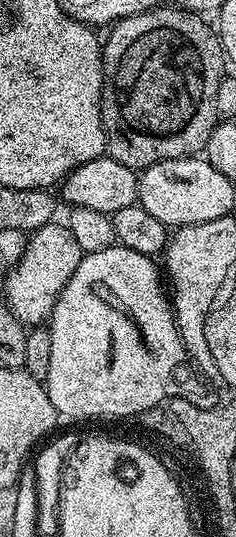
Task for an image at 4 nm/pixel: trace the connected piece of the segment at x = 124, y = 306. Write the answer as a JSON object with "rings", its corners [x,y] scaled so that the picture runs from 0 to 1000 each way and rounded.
{"rings":[[[508,458],[364,469],[284,533],[267,533],[199,598],[216,622],[216,682],[182,709],[216,756],[263,777],[314,775],[343,782],[356,775],[581,775],[742,737],[852,760],[924,750],[928,739],[847,708],[839,687],[801,669],[750,618],[686,501],[648,492],[661,492],[653,479]]]}

